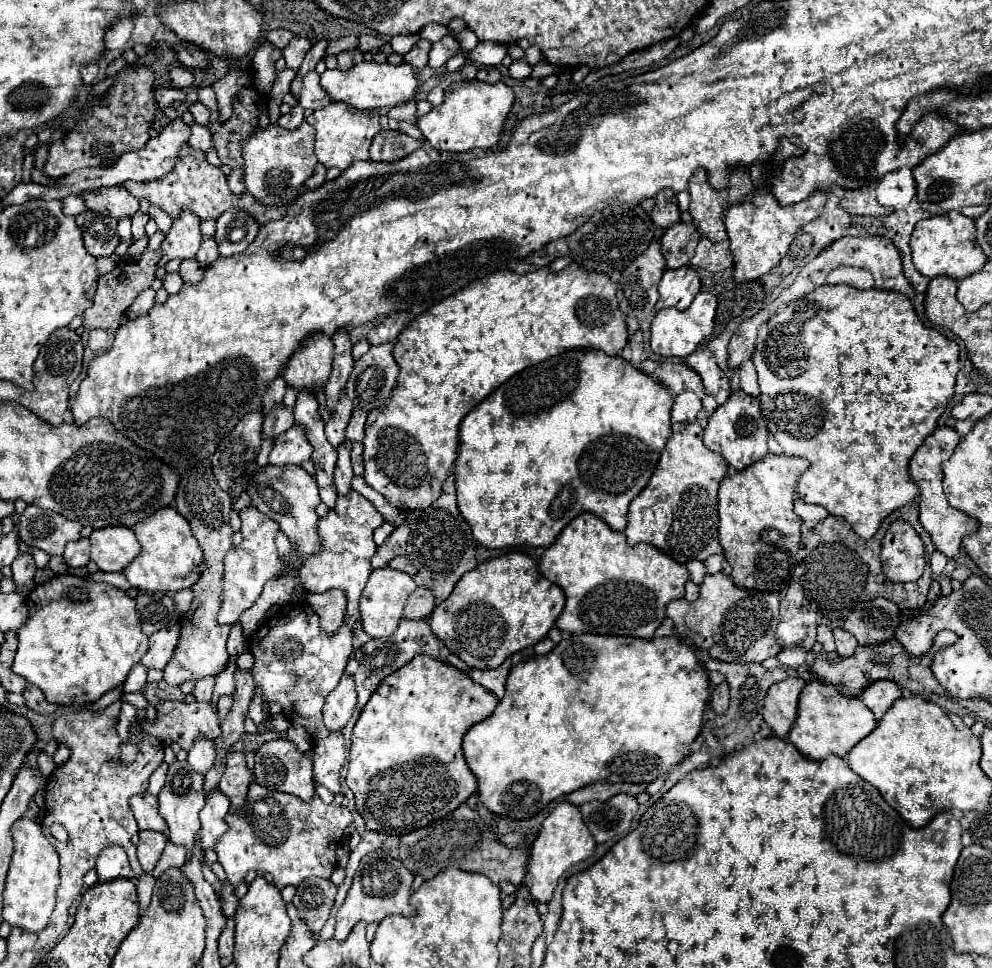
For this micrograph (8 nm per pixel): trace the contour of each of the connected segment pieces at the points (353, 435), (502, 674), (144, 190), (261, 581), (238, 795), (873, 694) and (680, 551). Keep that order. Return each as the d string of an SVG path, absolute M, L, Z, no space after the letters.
M354 410L352 418L346 428L346 438L350 442L362 442L364 440L364 424L366 424L366 412L364 410Z
M504 666L494 668L494 670L470 670L470 678L478 684L482 684L484 688L488 688L492 694L496 694L496 698L504 696L504 684L508 678L508 670Z
M184 146L184 150L180 150L180 154L176 158L176 164L174 164L172 172L168 172L164 178L152 180L152 182L126 182L124 186L130 188L130 194L134 194L136 198L148 198L152 206L160 206L172 218L178 218L178 214L182 210L192 210L202 220L206 220L206 218L216 220L218 214L222 214L222 212L226 212L230 208L242 208L248 214L252 214L260 224L266 224L266 222L278 220L278 218L282 218L286 214L288 206L266 206L266 204L258 202L252 196L238 198L236 194L232 194L228 184L226 184L224 172L220 168L208 164L204 156L206 154L202 150L194 150L190 146Z
M242 508L240 512L242 518L242 542L238 546L230 548L230 554L226 554L224 558L224 574L222 574L222 606L218 612L218 624L234 624L238 622L238 616L250 608L256 598L262 594L264 584L274 578L278 574L278 570L282 570L280 564L280 556L274 544L274 536L280 530L278 522L274 522L272 518L264 516L262 512L258 512L256 508Z
M228 752L226 754L226 770L220 780L220 790L230 798L232 806L230 812L238 812L248 794L248 786L254 780L254 772L246 766L242 752Z
M880 680L868 686L860 698L874 712L876 720L880 720L888 712L888 708L894 704L894 700L898 700L900 696L902 696L902 690L894 682Z
M698 422L672 424L672 438L660 454L654 476L630 502L628 526L624 530L628 546L640 542L660 548L680 564L688 560L704 562L712 554L722 554L718 542L718 484L726 476L728 462L704 446L702 428Z

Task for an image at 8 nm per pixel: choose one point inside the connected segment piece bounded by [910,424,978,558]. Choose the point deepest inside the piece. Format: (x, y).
(946, 525)

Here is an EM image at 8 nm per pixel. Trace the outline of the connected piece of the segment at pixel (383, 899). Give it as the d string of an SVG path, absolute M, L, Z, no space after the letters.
M378 850L378 852L362 858L362 866L358 866L358 874L354 874L354 884L352 884L342 908L338 910L334 940L338 940L338 942L346 940L350 930L360 920L370 924L370 922L380 922L380 920L384 920L386 916L392 916L392 914L414 916L416 910L408 904L412 880L414 880L414 876L388 852Z

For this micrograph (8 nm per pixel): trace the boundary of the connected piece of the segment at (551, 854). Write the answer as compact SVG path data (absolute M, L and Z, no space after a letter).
M560 802L554 812L544 820L540 834L532 844L532 860L528 864L528 878L530 878L530 894L536 902L550 902L552 892L558 884L558 878L576 862L586 860L594 854L596 840L592 838L588 826L582 820L582 812L578 806L570 802Z

